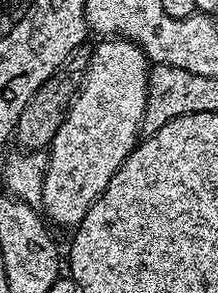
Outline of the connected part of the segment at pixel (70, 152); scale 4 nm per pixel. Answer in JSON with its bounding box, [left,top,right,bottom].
[40,39,151,227]

